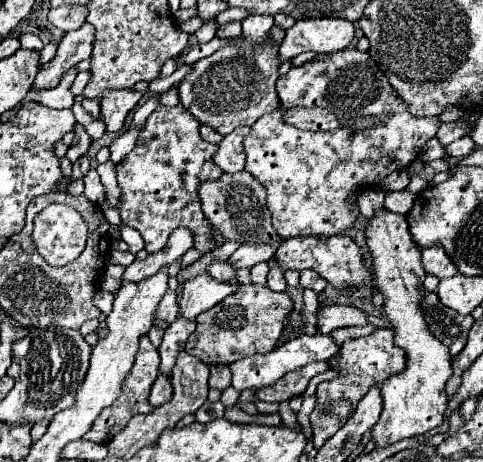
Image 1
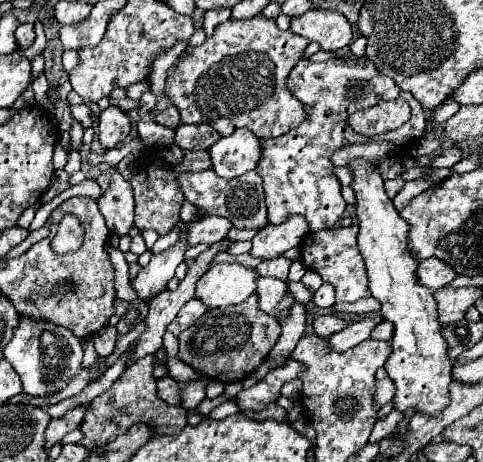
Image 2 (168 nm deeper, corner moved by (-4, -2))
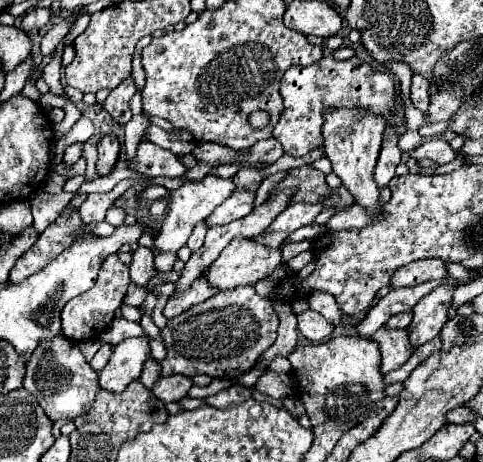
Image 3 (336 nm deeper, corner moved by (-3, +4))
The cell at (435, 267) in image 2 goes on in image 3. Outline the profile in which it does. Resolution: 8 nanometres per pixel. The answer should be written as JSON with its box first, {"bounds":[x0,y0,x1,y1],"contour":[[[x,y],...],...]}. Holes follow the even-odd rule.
{"bounds":[390,259,448,287],"contour":[[[420,259],[410,265],[398,267],[390,279],[390,285],[392,287],[412,287],[412,285],[420,285],[422,281],[442,279],[444,275],[448,275],[444,261]]]}

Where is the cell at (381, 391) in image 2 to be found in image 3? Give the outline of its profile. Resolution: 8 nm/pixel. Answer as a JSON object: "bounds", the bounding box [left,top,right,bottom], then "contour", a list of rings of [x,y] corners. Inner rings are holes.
{"bounds":[370,327,412,373],"contour":[[[380,327],[378,333],[374,333],[370,339],[380,345],[380,353],[382,353],[380,371],[382,373],[388,373],[390,369],[398,369],[412,355],[412,345],[408,341],[406,329]]]}

